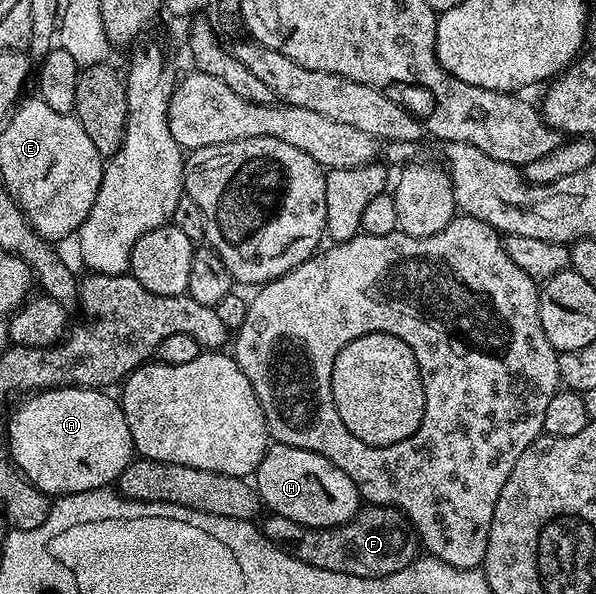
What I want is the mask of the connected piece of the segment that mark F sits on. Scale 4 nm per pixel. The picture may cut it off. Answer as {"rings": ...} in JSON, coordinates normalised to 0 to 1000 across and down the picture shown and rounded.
{"rings":[[[611,850],[579,882],[555,886],[550,892],[507,886],[498,875],[485,875],[470,865],[450,864],[446,870],[440,874],[438,891],[460,919],[485,929],[485,936],[503,939],[512,949],[525,949],[525,956],[545,956],[545,963],[638,973],[673,963],[673,956],[706,933],[703,901],[668,852]]]}

